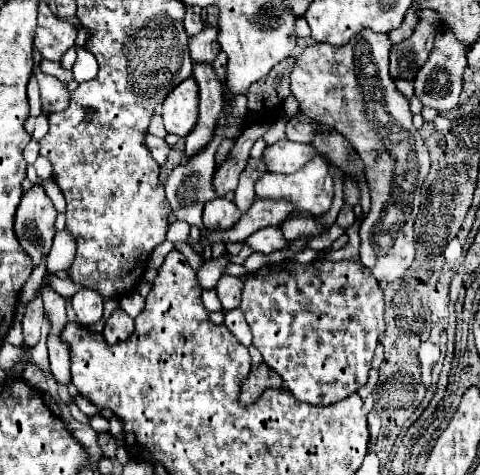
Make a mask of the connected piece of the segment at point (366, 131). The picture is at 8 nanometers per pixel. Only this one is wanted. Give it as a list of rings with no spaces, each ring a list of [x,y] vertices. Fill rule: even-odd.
[[[359,32],[345,48],[333,48],[331,44],[311,44],[301,54],[295,56],[295,64],[289,74],[291,92],[299,102],[299,112],[309,116],[319,124],[327,124],[349,138],[359,152],[367,182],[371,188],[371,210],[361,222],[361,262],[371,270],[379,282],[393,282],[405,274],[415,258],[415,232],[413,224],[419,214],[419,190],[429,174],[429,152],[413,126],[413,114],[409,110],[409,100],[397,90],[389,76],[389,50],[391,42],[387,36],[377,36],[375,32]]]

